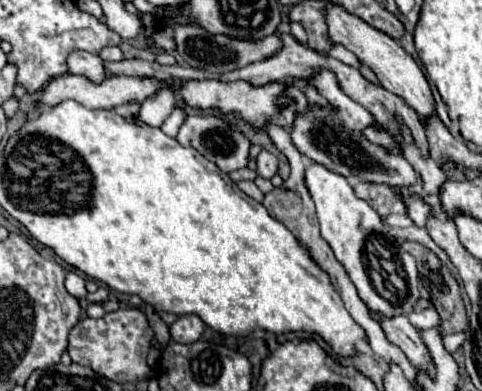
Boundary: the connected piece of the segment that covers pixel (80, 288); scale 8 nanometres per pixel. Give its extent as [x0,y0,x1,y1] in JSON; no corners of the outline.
[66,272,86,300]

